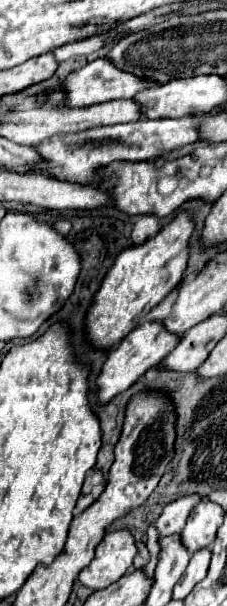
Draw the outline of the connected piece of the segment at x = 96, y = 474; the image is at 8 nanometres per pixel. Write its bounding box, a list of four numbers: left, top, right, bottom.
[81,471,103,495]

